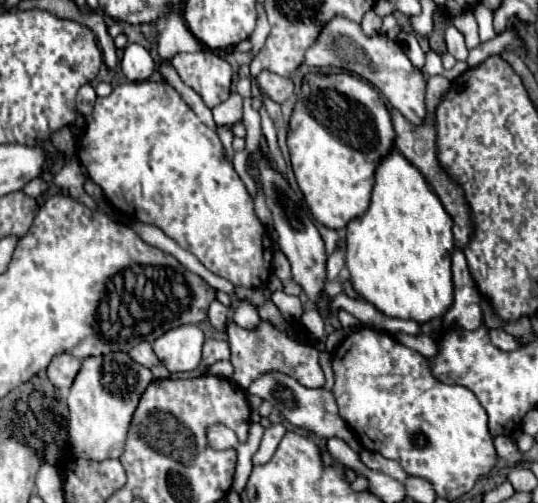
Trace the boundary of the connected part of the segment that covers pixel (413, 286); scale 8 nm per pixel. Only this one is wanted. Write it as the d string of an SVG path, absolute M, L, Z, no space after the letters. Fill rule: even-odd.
M393 150L387 158L381 160L375 172L371 206L361 218L355 218L347 224L347 270L353 290L389 318L415 320L417 324L443 318L443 314L453 304L451 254L455 246L451 228L451 216L429 188L423 174L411 162L407 162L403 154Z

